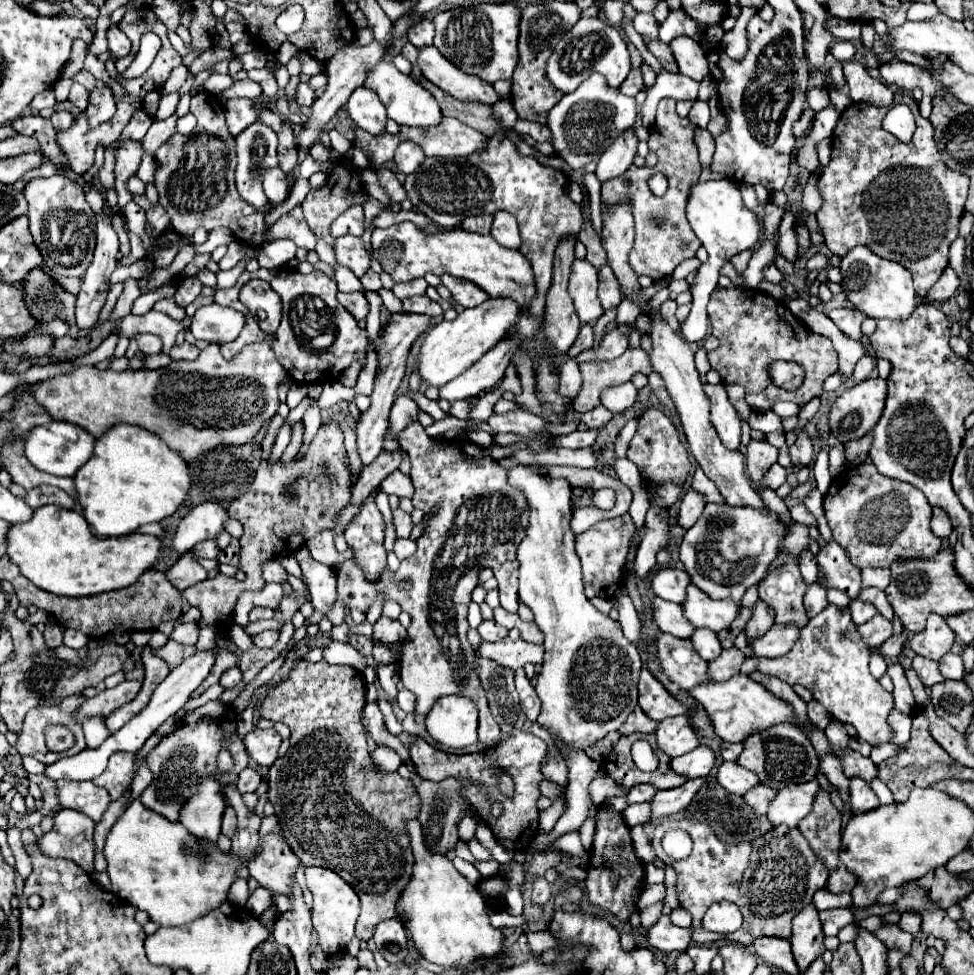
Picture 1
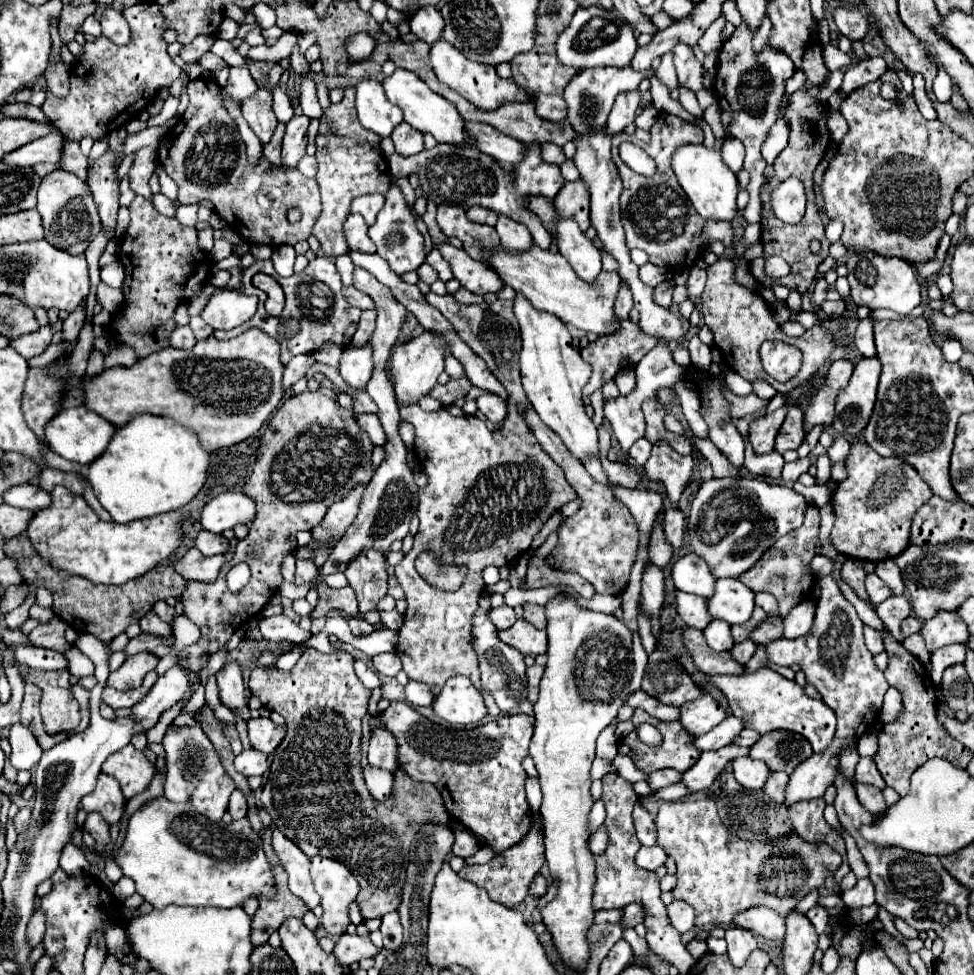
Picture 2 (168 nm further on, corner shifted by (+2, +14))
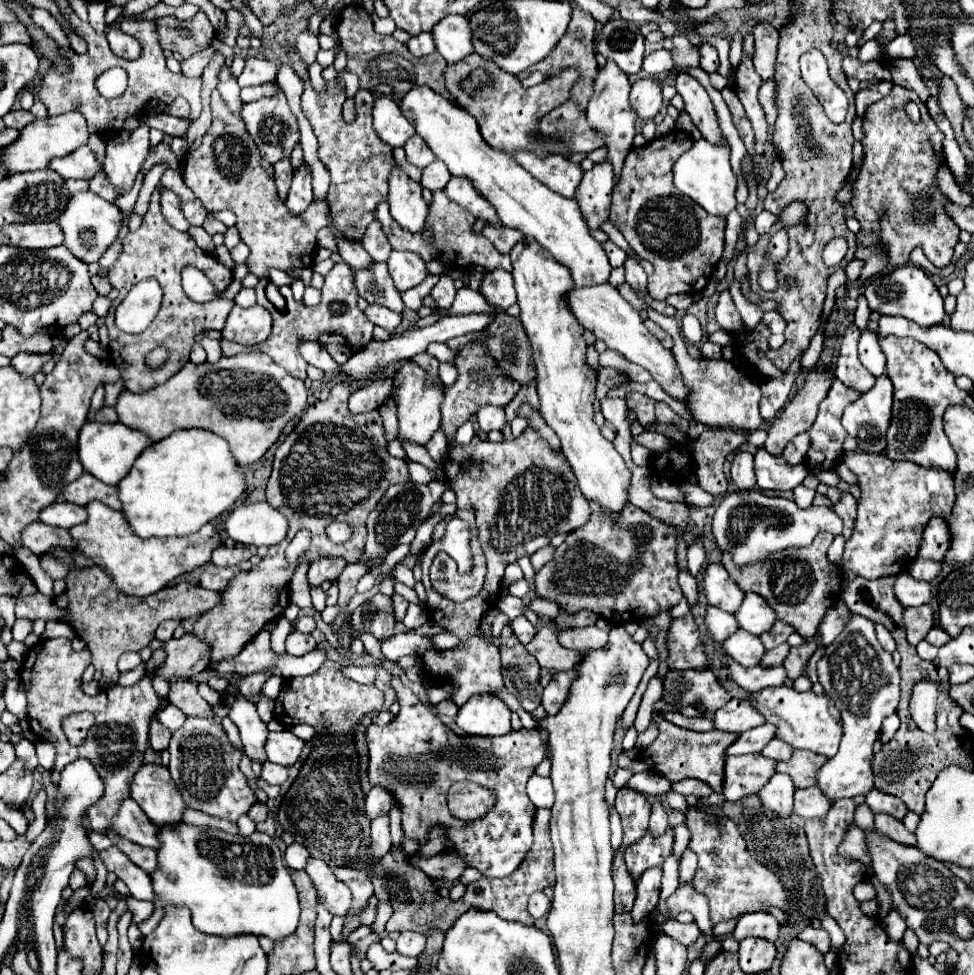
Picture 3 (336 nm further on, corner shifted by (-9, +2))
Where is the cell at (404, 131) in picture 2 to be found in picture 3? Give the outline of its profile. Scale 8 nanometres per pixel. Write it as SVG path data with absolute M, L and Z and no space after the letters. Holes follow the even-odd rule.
M412 135L412 139L406 141L404 145L404 151L406 151L406 159L408 163L424 169L428 167L432 161L436 161L436 155L434 151L426 145L426 141L420 137L420 135Z

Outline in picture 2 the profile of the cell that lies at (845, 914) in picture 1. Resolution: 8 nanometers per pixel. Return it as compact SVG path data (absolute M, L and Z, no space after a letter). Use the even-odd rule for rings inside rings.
M815 905L815 907L809 909L805 915L809 917L809 921L811 921L813 927L817 929L817 933L823 933L823 931L825 931L825 927L827 927L827 923L829 923L829 911L827 911L825 907Z

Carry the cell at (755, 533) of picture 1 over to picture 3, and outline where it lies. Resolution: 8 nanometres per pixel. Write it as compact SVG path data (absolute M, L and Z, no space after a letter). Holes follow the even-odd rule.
M756 489L728 493L716 507L712 521L712 533L716 537L720 553L732 551L736 565L748 565L748 561L760 561L768 553L810 545L818 531L828 531L834 537L842 533L842 519L830 507L800 509L794 501L782 497L768 497Z

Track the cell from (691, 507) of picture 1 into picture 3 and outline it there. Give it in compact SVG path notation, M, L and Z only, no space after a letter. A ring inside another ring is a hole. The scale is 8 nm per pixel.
M680 571L678 583L680 583L680 587L682 587L682 593L684 593L688 605L694 607L694 605L698 603L698 585L696 585L696 579L694 579L688 571Z

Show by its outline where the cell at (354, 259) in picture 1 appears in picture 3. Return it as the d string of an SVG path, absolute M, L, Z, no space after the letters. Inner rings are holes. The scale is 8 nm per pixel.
M372 221L362 237L362 245L364 249L376 259L376 261L388 261L388 255L392 251L392 245L386 237L386 233L382 231L380 221Z

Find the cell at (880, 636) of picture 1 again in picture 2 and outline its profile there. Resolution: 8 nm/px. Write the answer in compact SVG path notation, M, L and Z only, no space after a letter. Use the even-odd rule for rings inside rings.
M889 597L883 603L879 603L875 607L875 611L881 617L881 621L885 623L885 627L893 633L893 637L897 641L903 641L901 631L899 631L899 625L901 625L901 621L905 617L911 615L911 603L905 597Z

